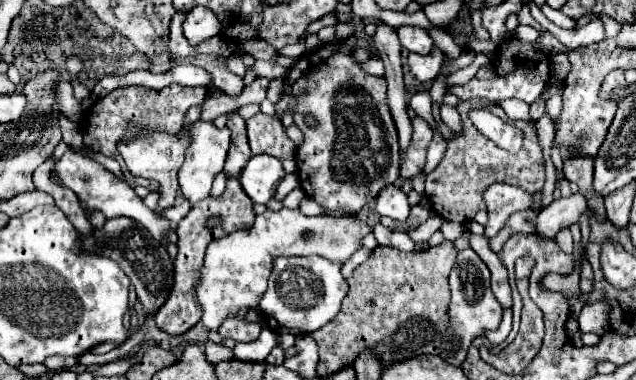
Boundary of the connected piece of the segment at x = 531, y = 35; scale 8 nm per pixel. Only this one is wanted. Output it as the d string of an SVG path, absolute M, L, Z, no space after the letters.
M519 25L514 31L514 36L526 42L534 42L538 35L539 33L536 29L525 25Z

